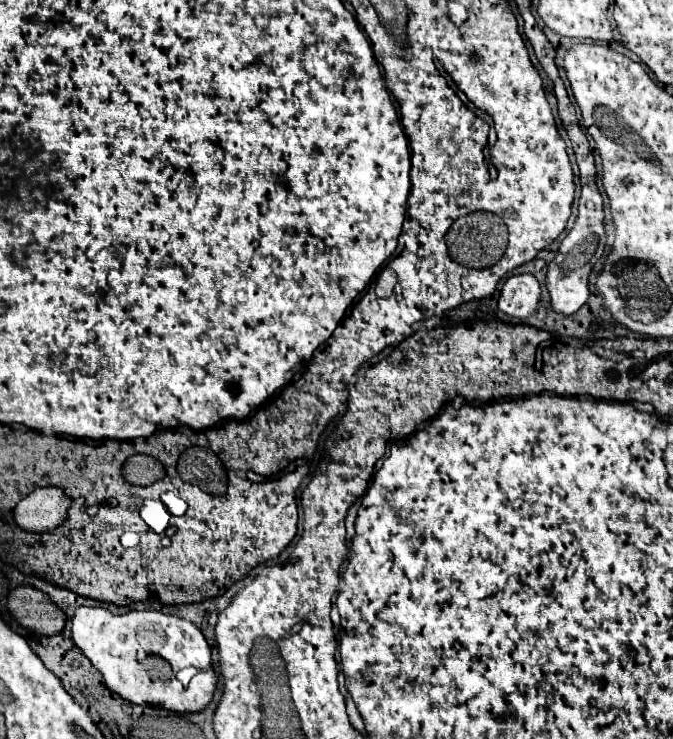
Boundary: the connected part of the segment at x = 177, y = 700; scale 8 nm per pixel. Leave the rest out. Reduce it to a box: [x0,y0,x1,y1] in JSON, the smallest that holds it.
[71,607,217,713]

